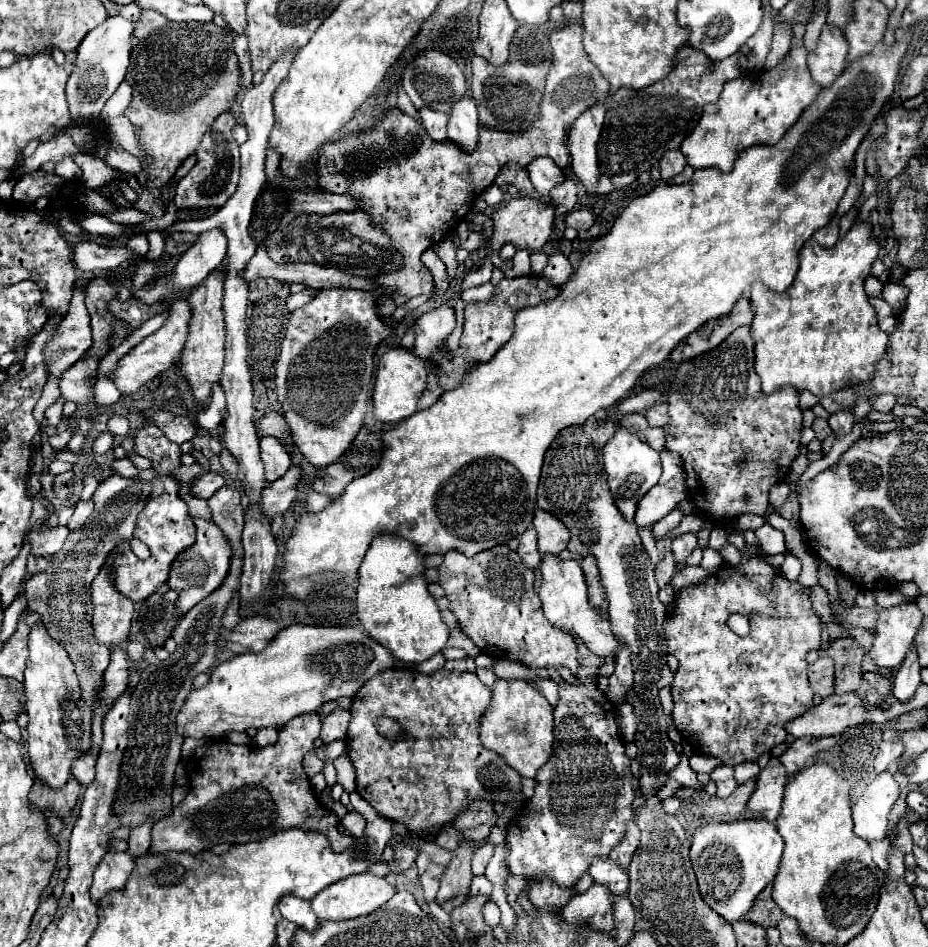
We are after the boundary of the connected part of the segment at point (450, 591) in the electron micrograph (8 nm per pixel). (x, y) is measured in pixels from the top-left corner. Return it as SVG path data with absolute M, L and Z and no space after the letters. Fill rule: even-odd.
M507 545L485 549L473 557L465 557L457 551L449 551L437 571L439 571L439 585L443 587L445 597L451 603L449 609L457 617L463 633L471 637L471 641L481 649L481 653L493 659L499 657L509 661L521 661L533 669L565 665L571 669L573 675L577 673L577 645L567 631L557 631L557 627L553 627L545 619L541 611L541 601L533 587L535 575L523 565L517 551L511 551Z

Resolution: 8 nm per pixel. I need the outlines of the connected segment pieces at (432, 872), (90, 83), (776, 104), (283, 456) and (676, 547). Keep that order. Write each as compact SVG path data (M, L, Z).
M429 865L427 871L419 875L421 887L423 887L423 893L425 893L427 901L433 901L437 889L439 889L439 879L441 879L443 873L445 873L445 867L441 867L441 865Z
M109 17L105 23L87 33L77 49L77 61L67 81L67 103L75 123L89 123L99 117L107 99L125 79L129 53L133 47L133 23L121 17Z
M801 41L773 69L769 69L769 71L753 71L753 73L747 73L747 75L739 77L739 79L727 81L723 85L719 101L713 103L713 105L705 105L705 111L703 111L697 127L681 143L681 151L683 151L687 163L693 169L717 167L721 173L725 173L725 171L729 171L729 167L733 167L739 151L745 151L747 147L753 147L753 145L773 145L773 143L777 143L785 135L785 131L801 117L803 109L815 101L819 91L821 91L821 87L813 81L813 77L811 77L811 73L807 69L807 51L805 51L805 45Z
M263 437L261 439L261 459L265 463L265 477L269 483L273 483L277 477L285 475L291 467L291 455L275 437Z
M683 533L683 535L675 537L673 543L671 543L671 549L675 553L677 563L685 563L687 555L691 555L691 551L695 547L697 547L697 535L695 533Z

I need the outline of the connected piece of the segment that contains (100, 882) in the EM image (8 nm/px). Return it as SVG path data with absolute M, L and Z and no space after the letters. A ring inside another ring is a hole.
M107 853L97 865L93 875L91 899L95 901L95 905L99 905L105 893L123 887L131 871L133 871L133 857L129 853Z

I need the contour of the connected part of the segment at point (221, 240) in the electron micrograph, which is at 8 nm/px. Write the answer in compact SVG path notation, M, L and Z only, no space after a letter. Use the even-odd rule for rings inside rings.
M217 229L205 231L205 233L201 233L201 235L197 237L197 241L193 243L193 247L179 259L179 263L175 265L175 269L173 269L169 275L159 277L155 283L147 285L145 289L135 291L135 297L139 297L143 303L151 305L151 303L157 303L157 301L161 301L161 299L167 299L171 293L181 293L181 291L185 291L185 289L189 291L191 287L199 285L199 283L225 259L225 253L227 253L227 239L225 239L223 231L217 231Z

